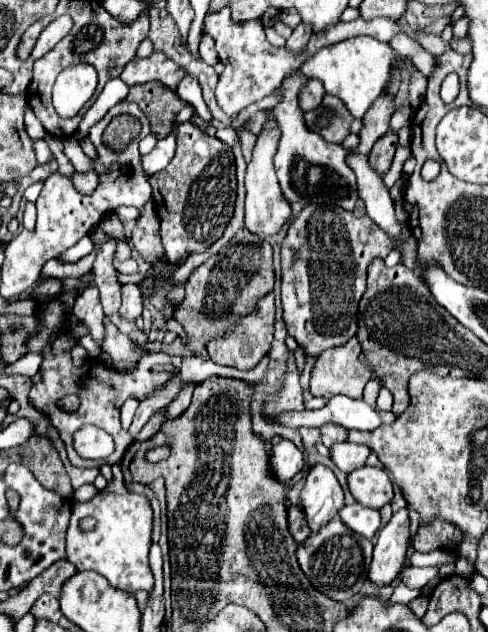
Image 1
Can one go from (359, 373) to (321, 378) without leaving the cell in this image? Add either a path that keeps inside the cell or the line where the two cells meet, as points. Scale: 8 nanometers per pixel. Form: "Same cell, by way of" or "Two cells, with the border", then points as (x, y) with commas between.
Same cell, by way of (340, 381)

